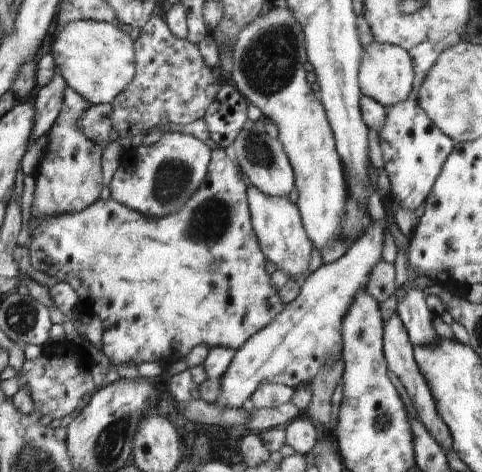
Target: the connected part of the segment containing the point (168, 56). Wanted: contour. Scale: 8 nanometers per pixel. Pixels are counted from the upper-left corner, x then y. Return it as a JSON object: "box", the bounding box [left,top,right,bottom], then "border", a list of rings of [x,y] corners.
{"box":[111,15,225,138],"border":[[[151,15],[141,28],[136,42],[136,76],[132,84],[111,102],[114,107],[113,123],[116,134],[132,138],[134,134],[146,134],[154,126],[171,127],[173,124],[190,124],[205,116],[206,109],[213,104],[225,78],[213,75],[212,69],[203,61],[198,47],[186,39],[176,38],[160,16]]]}

